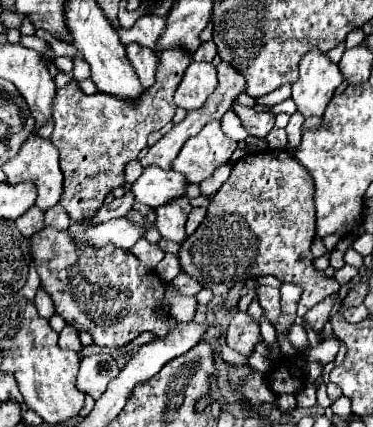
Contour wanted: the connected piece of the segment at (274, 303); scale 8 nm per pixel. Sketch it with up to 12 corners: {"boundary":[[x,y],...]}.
{"boundary":[[256,289],[264,315],[273,324],[281,314],[280,290]]}

